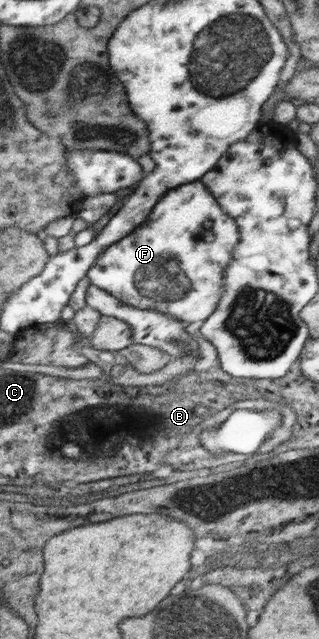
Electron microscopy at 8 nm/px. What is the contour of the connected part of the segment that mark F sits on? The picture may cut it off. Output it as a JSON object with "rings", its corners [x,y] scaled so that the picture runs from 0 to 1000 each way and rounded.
{"rings":[[[621,280],[530,297],[476,335],[464,336],[455,349],[304,404],[276,424],[276,433],[285,443],[348,457],[348,462],[367,463],[367,468],[411,480],[498,487],[614,512],[677,490],[708,454],[708,421],[727,412],[734,393],[752,377],[755,363],[740,343],[693,324],[677,307]]]}

